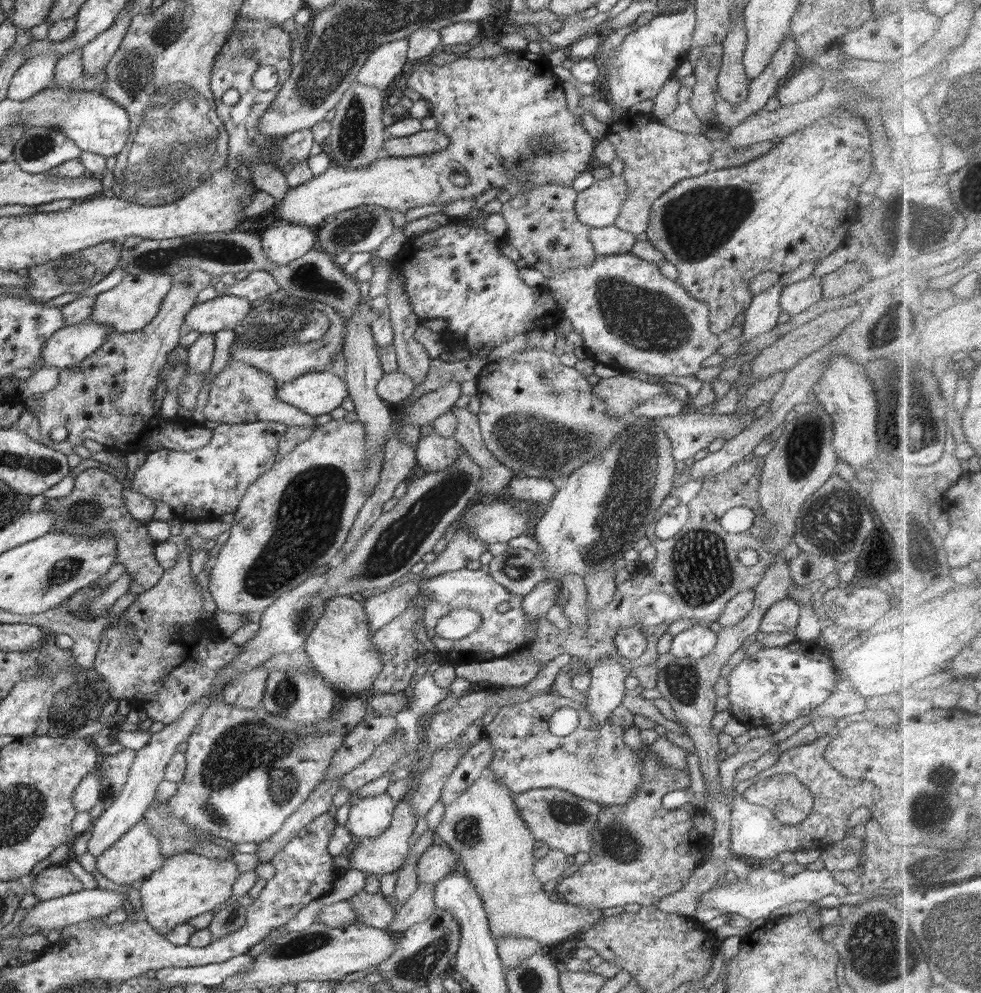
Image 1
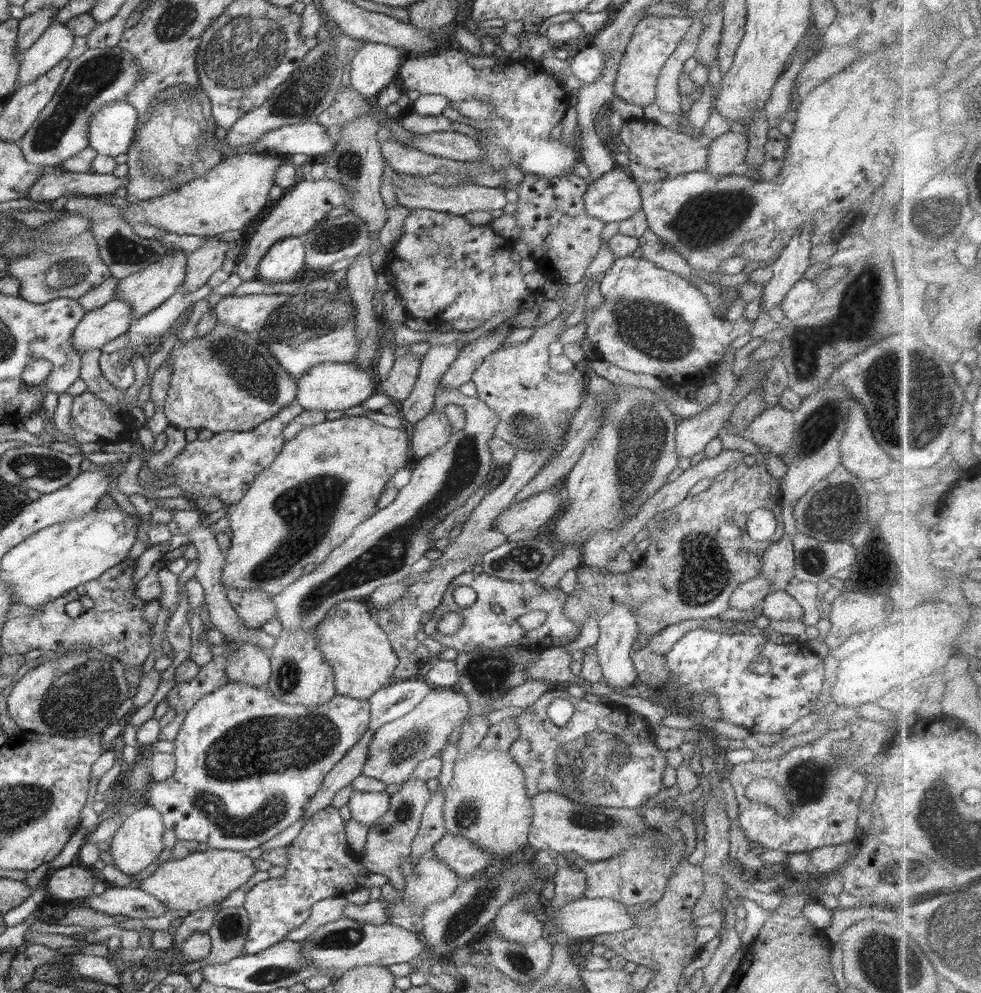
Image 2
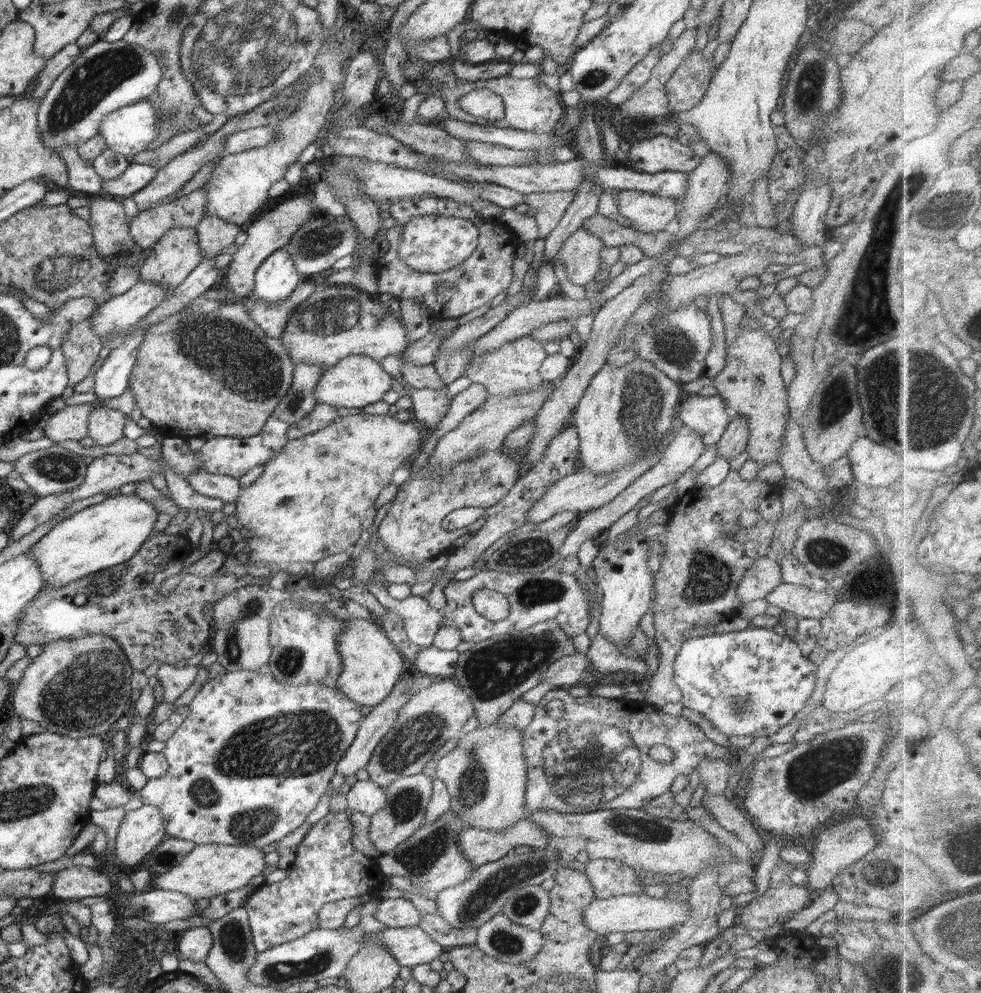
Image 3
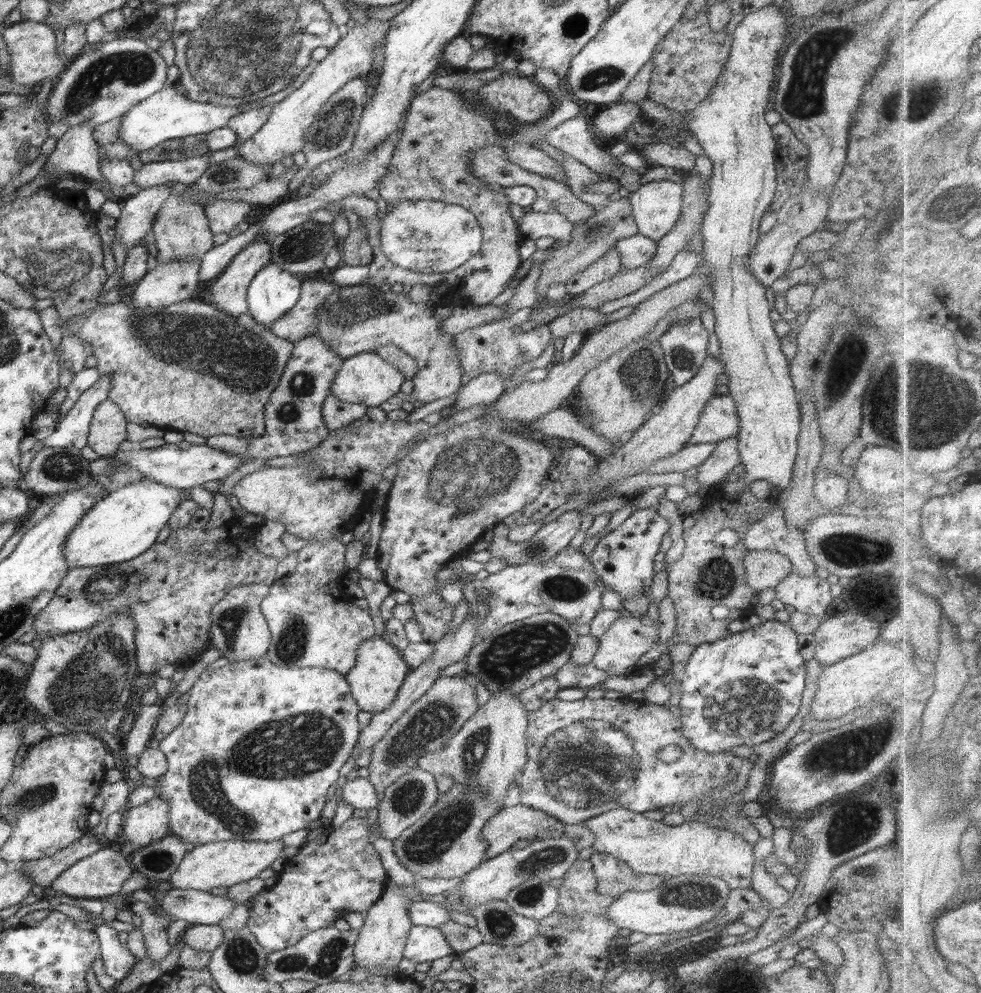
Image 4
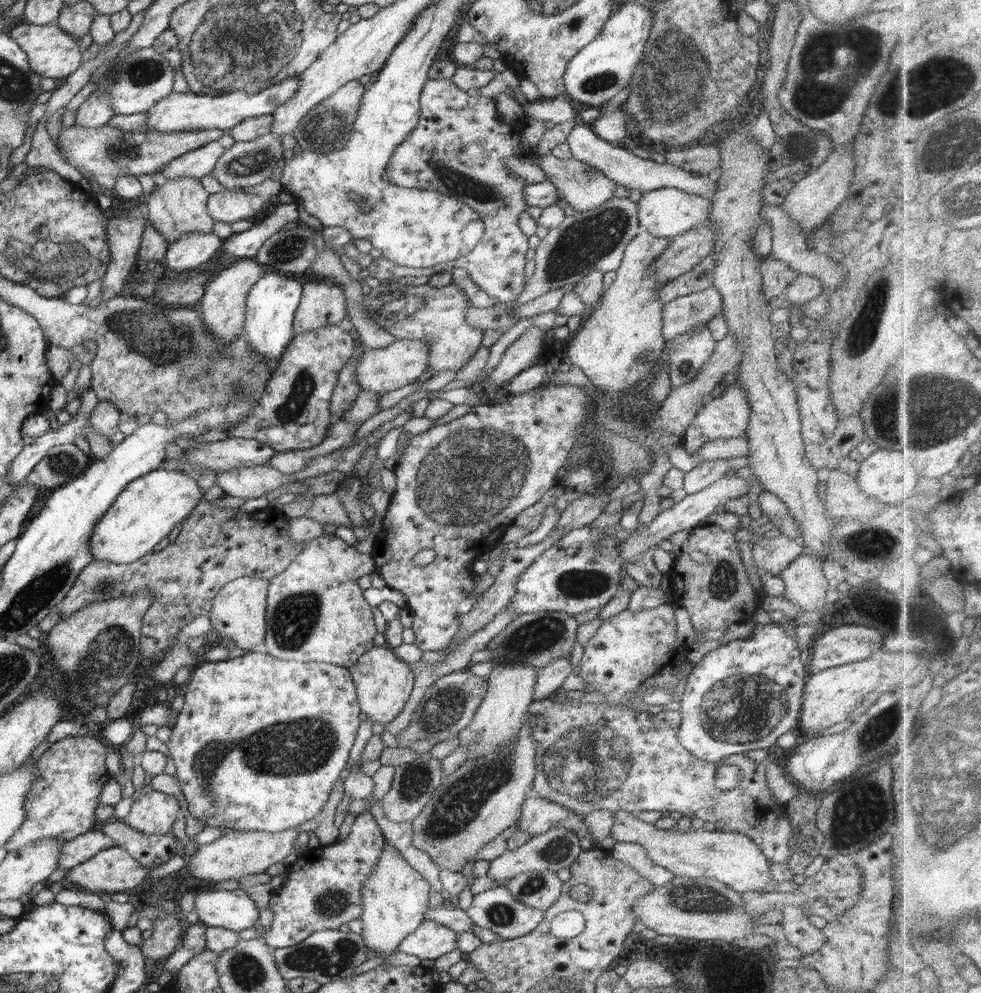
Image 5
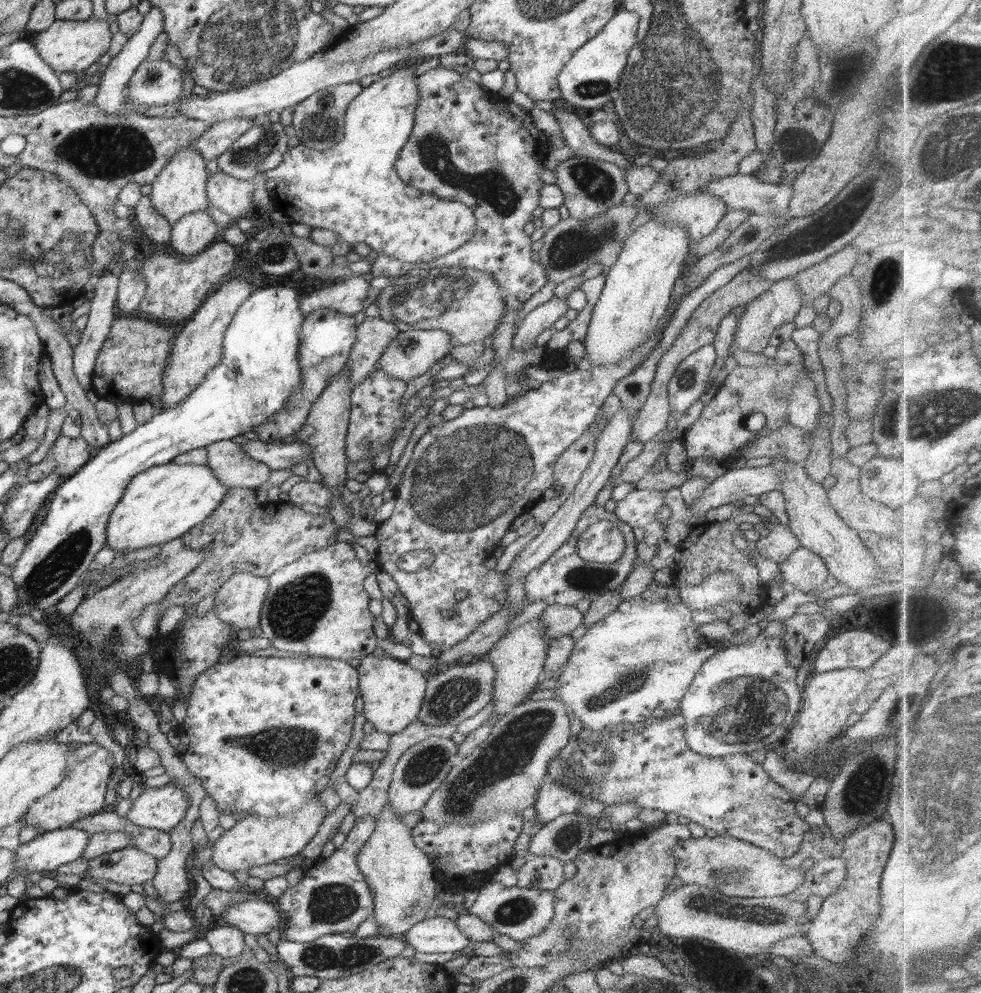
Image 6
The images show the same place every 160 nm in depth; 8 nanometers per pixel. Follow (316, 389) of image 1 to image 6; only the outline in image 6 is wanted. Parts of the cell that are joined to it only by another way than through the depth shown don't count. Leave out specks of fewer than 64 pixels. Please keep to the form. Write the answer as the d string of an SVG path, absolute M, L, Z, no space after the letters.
M410 329L400 331L383 350L376 367L382 369L388 376L408 383L430 371L434 364L438 364L449 354L450 350L452 350L451 336L443 330Z

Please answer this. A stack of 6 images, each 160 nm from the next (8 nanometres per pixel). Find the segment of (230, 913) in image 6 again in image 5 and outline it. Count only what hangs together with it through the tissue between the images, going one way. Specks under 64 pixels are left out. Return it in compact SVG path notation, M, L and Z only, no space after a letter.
M242 888L206 889L198 892L194 898L194 909L198 914L198 922L236 933L246 928L254 928L254 923L259 918L254 900Z

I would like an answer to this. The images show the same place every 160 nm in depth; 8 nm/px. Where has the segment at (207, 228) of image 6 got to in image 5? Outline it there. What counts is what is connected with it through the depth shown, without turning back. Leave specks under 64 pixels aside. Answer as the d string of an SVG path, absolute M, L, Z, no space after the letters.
M184 233L168 245L164 264L174 272L186 272L205 267L216 257L224 240L213 233Z

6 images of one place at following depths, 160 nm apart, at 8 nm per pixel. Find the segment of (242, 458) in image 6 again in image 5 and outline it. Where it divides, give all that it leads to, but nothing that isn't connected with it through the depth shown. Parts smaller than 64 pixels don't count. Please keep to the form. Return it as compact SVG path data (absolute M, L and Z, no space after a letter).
M269 464L250 468L231 468L216 472L216 485L222 488L227 496L236 496L245 501L266 496L272 492L275 495L279 486L295 482L294 475L285 475L272 468Z

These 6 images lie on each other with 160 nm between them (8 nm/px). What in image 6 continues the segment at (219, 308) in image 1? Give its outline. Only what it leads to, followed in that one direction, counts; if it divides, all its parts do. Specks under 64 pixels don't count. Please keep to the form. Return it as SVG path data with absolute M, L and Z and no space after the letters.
M355 274L348 279L340 279L331 286L318 288L309 294L303 293L299 297L299 309L304 316L321 308L353 316L362 311L363 300L370 288L369 277Z

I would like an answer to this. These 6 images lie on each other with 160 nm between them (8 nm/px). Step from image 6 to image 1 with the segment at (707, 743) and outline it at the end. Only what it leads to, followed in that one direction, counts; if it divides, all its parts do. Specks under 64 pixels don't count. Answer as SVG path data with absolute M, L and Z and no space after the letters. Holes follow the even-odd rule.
M692 626L674 636L671 653L678 658L699 659L715 648L718 634L708 627ZM797 640L791 642L787 646L782 648L762 648L756 654L752 655L750 658L744 657L744 660L739 663L731 672L726 673L727 681L730 685L730 690L727 695L728 700L730 701L730 714L732 714L736 719L740 720L744 724L747 724L749 727L753 726L762 726L769 728L771 724L776 724L776 722L790 722L796 720L800 717L808 717L817 707L822 705L824 701L829 699L830 694L835 691L835 686L837 684L836 673L834 672L834 667L832 660L829 658L829 653L826 648L821 648L816 642L810 641L800 641Z

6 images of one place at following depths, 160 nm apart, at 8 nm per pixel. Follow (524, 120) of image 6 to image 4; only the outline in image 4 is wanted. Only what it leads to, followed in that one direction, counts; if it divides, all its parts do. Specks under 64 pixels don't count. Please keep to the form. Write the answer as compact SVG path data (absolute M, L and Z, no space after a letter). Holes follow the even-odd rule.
M433 87L412 98L408 112L404 116L403 132L392 152L388 174L382 177L377 186L381 203L373 201L364 194L343 196L344 210L359 216L361 223L368 228L368 242L373 248L373 259L368 265L369 278L366 284L384 286L390 284L407 294L417 284L427 284L431 288L446 284L450 290L462 292L468 304L487 305L503 292L512 276L522 263L519 247L525 238L520 234L518 222L511 218L508 197L499 186L488 184L470 171L470 158L476 150L499 145L500 136L488 115L470 103L462 93ZM399 200L438 200L454 204L472 212L483 231L480 250L462 266L442 273L416 273L396 266L384 253L380 241L380 211L391 208Z

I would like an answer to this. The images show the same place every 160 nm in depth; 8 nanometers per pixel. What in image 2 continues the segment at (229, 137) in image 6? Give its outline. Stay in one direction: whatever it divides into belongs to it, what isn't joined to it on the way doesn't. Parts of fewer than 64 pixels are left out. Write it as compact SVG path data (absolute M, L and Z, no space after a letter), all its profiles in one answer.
M46 169L28 189L25 198L34 202L55 201L64 194L68 196L111 197L116 188L125 187L129 176L118 179L110 174L77 173Z

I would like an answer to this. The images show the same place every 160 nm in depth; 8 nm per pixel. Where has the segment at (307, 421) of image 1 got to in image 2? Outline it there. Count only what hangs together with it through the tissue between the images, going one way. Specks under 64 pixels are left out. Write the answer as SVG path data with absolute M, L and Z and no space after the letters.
M216 323L206 336L195 336L191 340L179 340L166 360L168 368L173 371L168 394L161 411L170 424L186 430L211 430L219 433L223 430L244 432L256 428L261 422L274 418L280 410L295 401L297 379L292 378L279 361L257 338L238 330L235 326Z

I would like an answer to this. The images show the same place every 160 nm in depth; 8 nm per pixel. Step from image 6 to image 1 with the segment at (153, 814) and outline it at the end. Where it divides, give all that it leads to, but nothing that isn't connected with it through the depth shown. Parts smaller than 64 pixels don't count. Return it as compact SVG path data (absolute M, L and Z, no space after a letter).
M146 819L135 824L111 848L96 859L95 867L100 874L116 884L132 884L136 880L146 879L149 874L162 868L165 857L160 852L160 841L150 834Z

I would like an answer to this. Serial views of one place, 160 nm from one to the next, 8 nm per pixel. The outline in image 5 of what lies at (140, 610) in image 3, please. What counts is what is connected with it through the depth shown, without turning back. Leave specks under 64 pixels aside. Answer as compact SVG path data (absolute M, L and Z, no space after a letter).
M202 500L184 520L179 535L174 537L168 546L129 564L116 564L93 560L79 575L75 585L63 602L54 610L62 614L62 619L70 617L90 603L110 601L114 598L136 595L140 591L152 593L152 604L143 617L141 628L140 652L142 658L162 656L166 648L176 644L178 631L200 616L209 616L213 599L228 584L241 577L264 579L270 581L274 576L284 572L304 548L307 541L294 543L288 535L289 518L280 510L267 506L260 511L245 513L239 508L227 507L218 509L212 506L215 500Z

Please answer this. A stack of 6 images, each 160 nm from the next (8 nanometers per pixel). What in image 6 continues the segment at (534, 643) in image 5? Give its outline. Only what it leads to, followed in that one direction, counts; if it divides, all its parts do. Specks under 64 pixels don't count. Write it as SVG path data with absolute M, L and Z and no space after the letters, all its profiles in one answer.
M546 606L540 616L540 623L546 629L544 635L548 639L546 640L548 646L564 635L571 635L583 623L583 620L584 615L577 610L576 606Z

